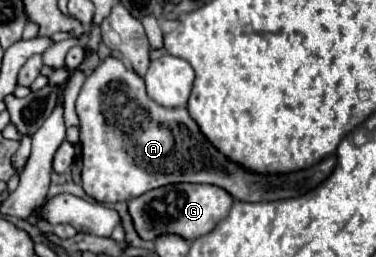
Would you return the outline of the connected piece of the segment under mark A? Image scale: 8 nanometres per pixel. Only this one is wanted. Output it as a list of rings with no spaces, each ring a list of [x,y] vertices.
[[[108,56],[100,60],[98,68],[86,78],[80,96],[76,100],[76,114],[80,120],[80,146],[82,146],[82,188],[84,192],[102,204],[112,204],[118,200],[130,200],[132,196],[140,196],[152,188],[160,188],[164,184],[176,182],[196,182],[196,184],[212,184],[226,190],[234,200],[244,202],[264,202],[264,200],[280,200],[294,198],[296,194],[312,192],[312,186],[320,186],[336,166],[336,156],[328,156],[316,166],[292,174],[254,174],[244,170],[242,166],[230,162],[224,154],[220,154],[200,132],[196,122],[190,118],[186,108],[164,108],[156,104],[144,86],[144,78],[136,74],[120,56]]]

